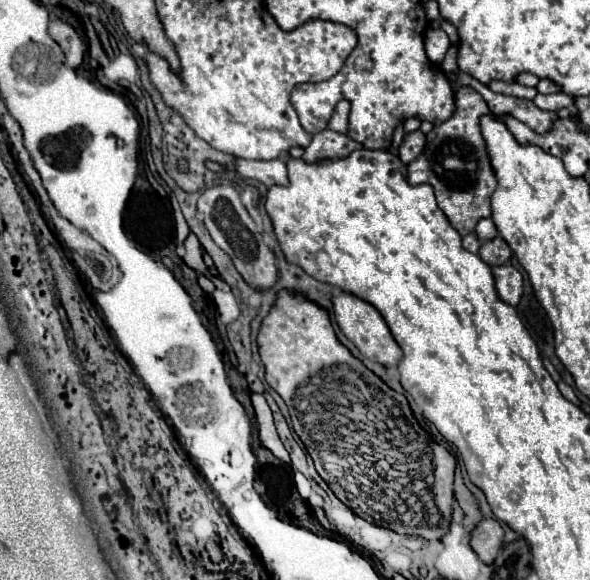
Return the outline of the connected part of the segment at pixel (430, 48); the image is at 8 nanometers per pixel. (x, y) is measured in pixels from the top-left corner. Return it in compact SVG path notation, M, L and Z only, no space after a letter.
M429 28L427 34L425 34L425 52L427 52L427 58L433 64L441 64L447 48L449 48L447 34L441 28L437 28L437 30Z

